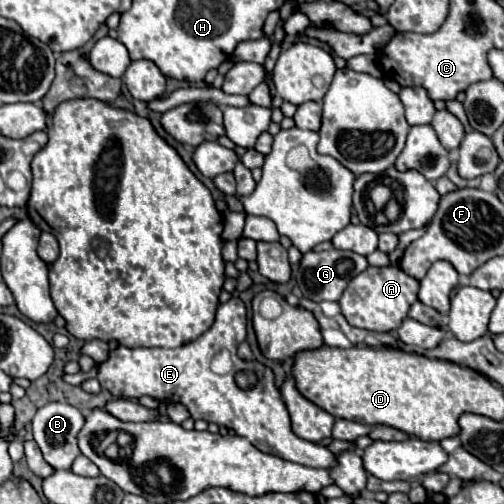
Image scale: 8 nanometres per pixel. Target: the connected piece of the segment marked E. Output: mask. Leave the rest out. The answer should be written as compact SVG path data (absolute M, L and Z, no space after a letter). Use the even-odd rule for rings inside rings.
M232 298L226 304L220 304L216 310L216 320L196 342L190 342L178 350L166 348L124 348L118 346L110 352L110 358L98 368L98 382L116 398L134 398L152 396L162 402L180 402L188 408L194 420L202 418L206 422L216 422L218 426L232 428L238 436L250 438L262 452L278 454L290 462L302 466L334 466L334 454L326 446L318 446L298 438L292 430L288 410L280 396L280 390L274 384L274 374L264 364L252 360L240 360L236 348L246 340L246 306L240 298ZM220 350L232 354L234 370L254 370L260 378L258 386L252 390L240 390L234 384L234 372L220 376L210 370L210 362Z

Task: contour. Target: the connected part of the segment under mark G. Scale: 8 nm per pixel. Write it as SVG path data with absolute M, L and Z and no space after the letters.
M326 250L326 252L306 252L300 260L300 270L296 274L296 284L302 290L304 298L322 302L322 300L338 300L342 296L342 290L348 286L352 276L358 276L362 270L368 268L368 262L364 256L346 252L346 250Z

